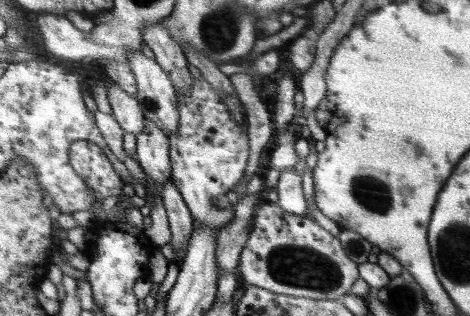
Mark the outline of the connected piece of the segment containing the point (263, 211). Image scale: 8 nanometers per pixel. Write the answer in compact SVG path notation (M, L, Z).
M264 201L256 207L253 227L241 251L237 272L245 285L271 292L315 300L340 300L360 277L359 265L345 254L339 238L320 227L309 215L287 215L275 202Z

